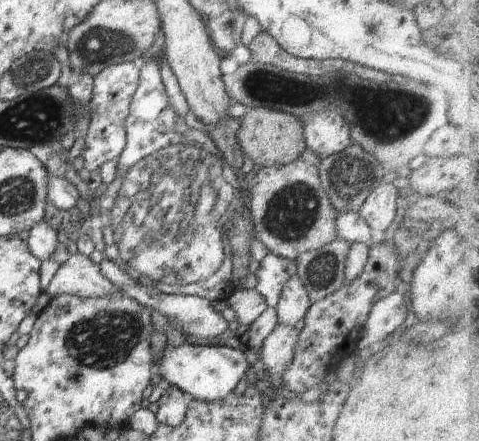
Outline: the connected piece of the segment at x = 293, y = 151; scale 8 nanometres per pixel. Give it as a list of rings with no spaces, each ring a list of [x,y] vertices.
[[[261,107],[252,108],[241,118],[237,139],[242,152],[254,162],[256,168],[289,164],[307,148],[304,142],[304,134],[302,134],[302,124],[298,119],[281,111]]]

